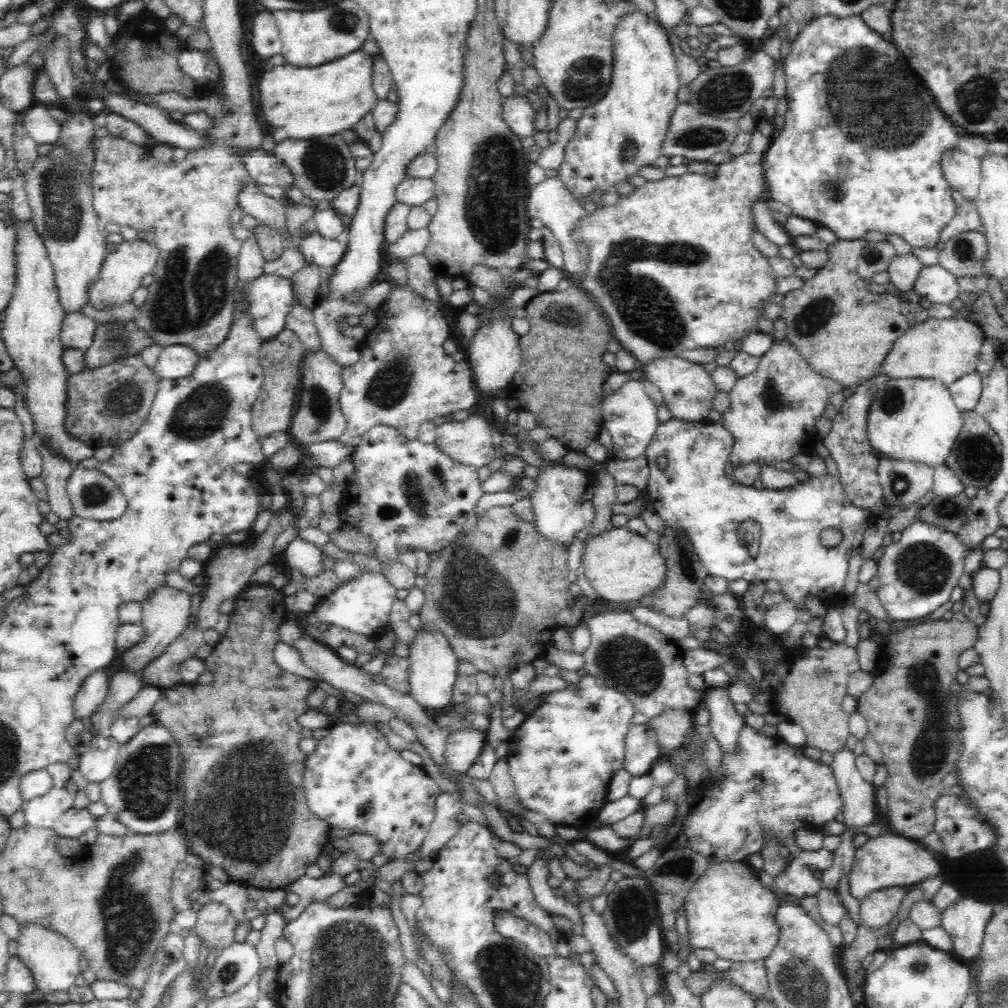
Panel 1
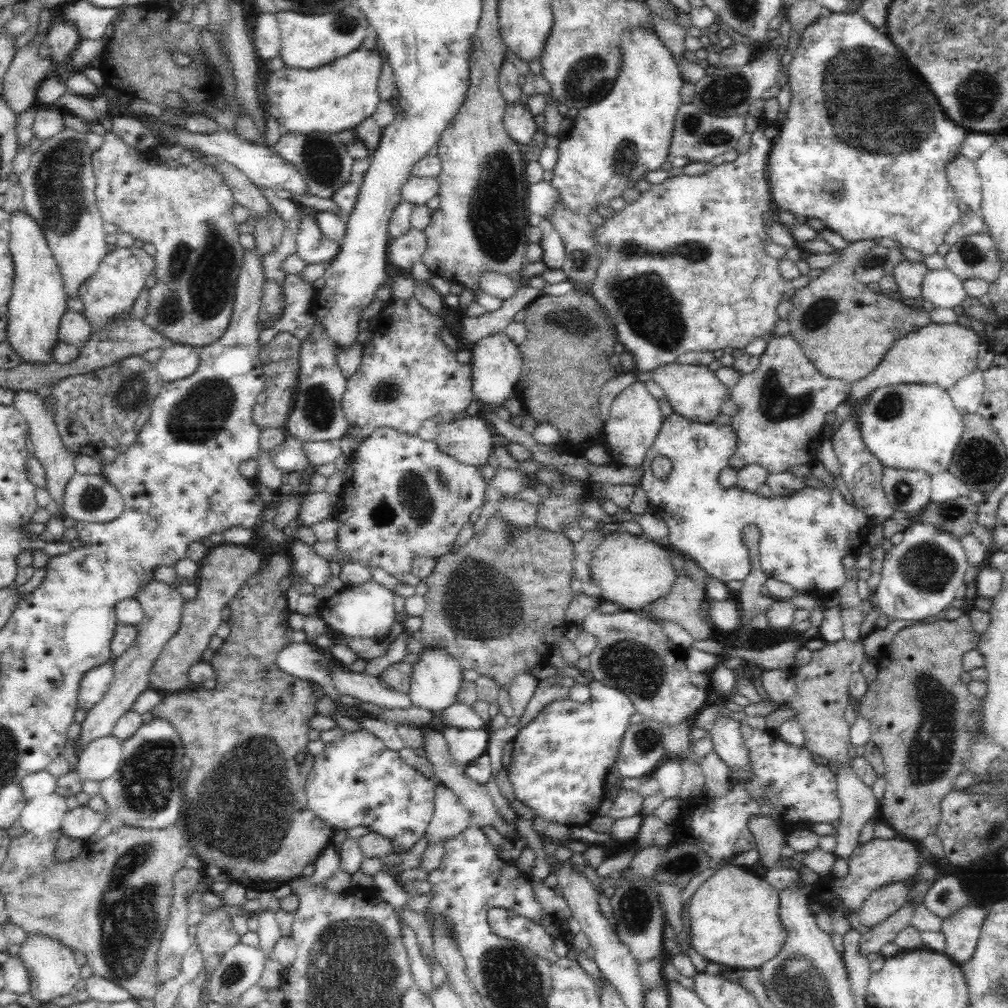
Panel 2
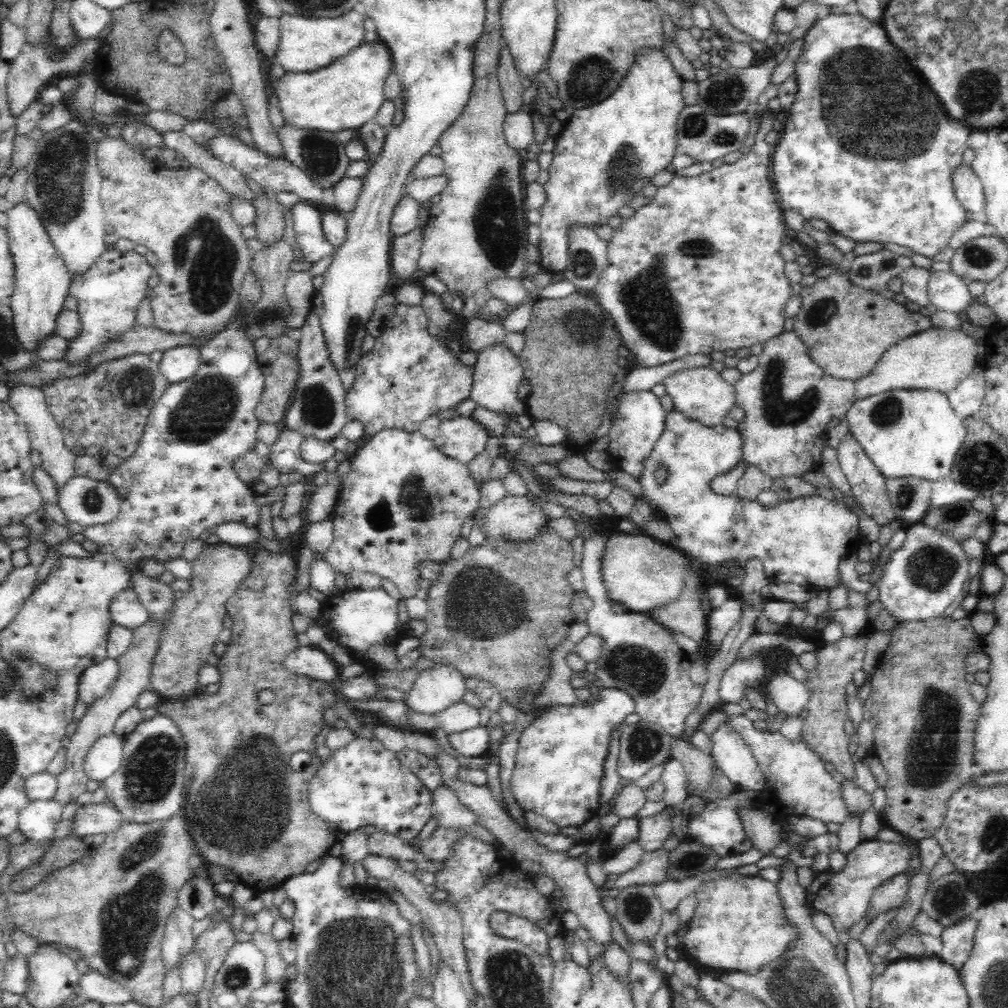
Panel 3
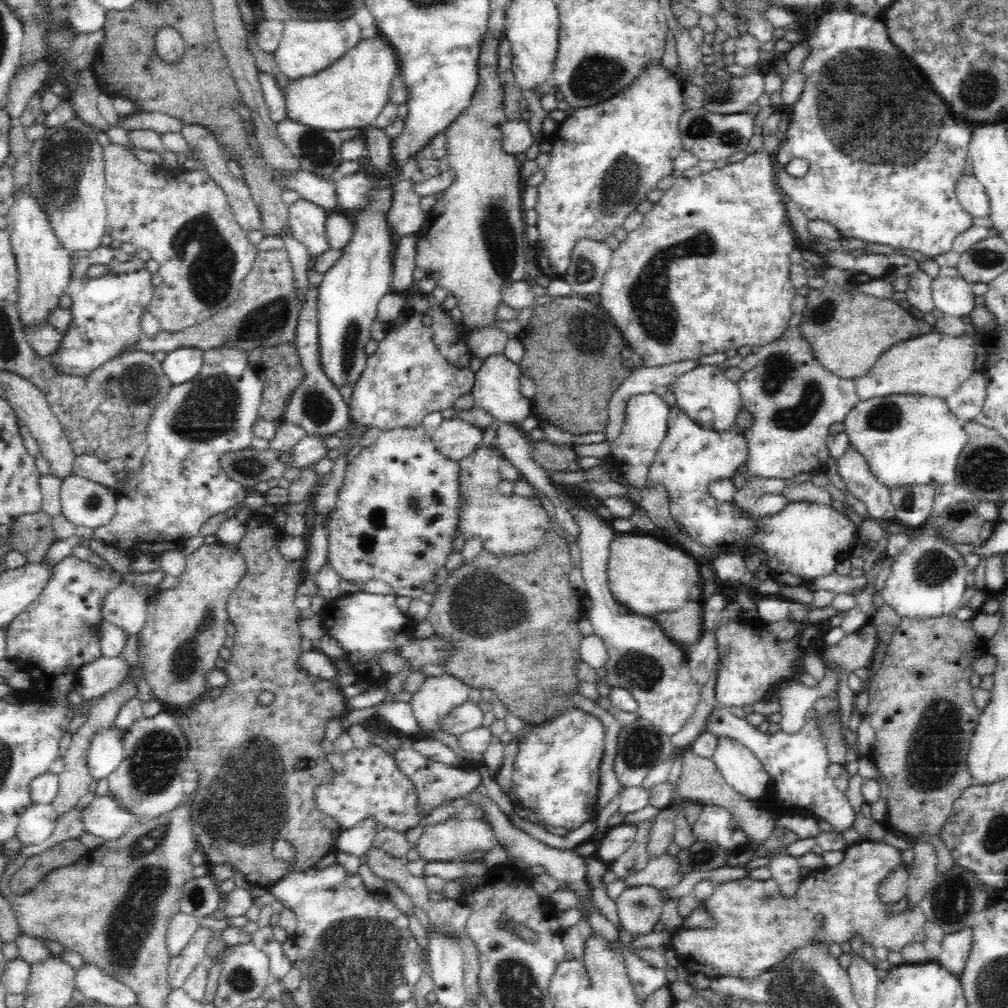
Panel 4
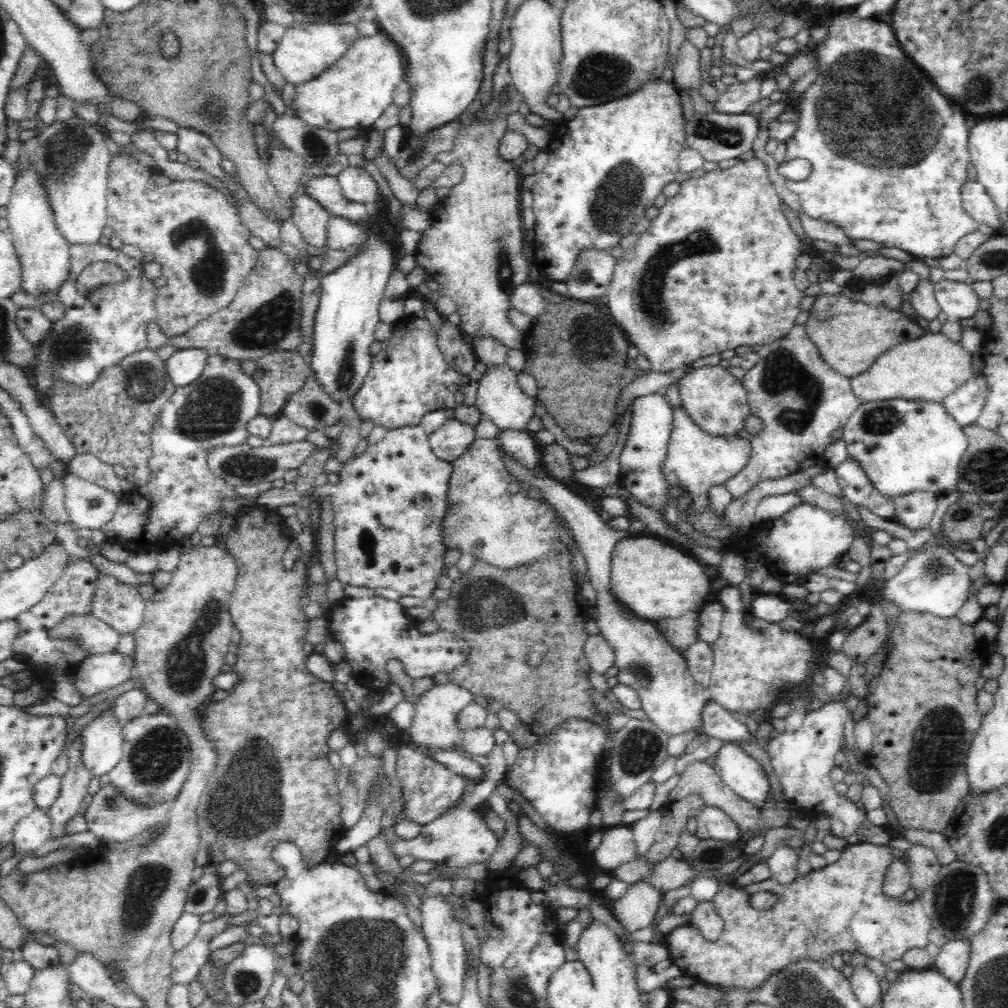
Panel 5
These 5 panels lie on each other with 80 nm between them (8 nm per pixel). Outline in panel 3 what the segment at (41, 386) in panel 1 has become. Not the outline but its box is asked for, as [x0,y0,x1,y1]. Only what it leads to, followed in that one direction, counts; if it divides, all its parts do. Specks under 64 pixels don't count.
[6,199,71,352]

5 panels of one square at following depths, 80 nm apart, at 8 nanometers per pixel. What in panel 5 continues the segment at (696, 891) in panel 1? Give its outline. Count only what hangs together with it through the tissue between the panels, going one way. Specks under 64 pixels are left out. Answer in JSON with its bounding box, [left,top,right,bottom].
[664,842,933,992]

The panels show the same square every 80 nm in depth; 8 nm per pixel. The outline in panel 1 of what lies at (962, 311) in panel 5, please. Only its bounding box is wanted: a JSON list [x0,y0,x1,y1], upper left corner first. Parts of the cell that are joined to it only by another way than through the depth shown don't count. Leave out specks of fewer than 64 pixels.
[913,263,961,305]

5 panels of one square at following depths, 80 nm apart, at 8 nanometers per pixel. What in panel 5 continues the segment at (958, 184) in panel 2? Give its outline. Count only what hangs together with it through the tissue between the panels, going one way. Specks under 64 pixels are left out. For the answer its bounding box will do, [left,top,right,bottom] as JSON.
[961,179,1003,233]

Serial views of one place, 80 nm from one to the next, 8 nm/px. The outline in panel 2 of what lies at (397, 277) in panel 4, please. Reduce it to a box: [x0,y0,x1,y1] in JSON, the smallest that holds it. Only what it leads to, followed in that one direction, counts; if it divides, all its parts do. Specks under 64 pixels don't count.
[387,229,426,272]

